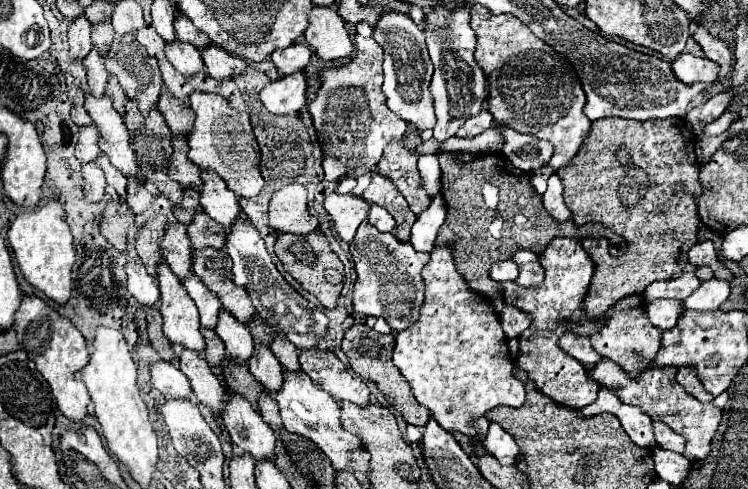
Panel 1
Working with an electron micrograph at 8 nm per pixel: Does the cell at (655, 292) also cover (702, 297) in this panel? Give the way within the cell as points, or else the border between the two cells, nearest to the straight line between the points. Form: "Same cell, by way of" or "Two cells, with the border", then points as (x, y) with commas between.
Two cells, with the border (682, 302), (684, 299), (686, 299), (686, 297), (692, 295), (692, 293), (694, 293), (694, 291), (696, 291), (698, 287), (700, 287), (701, 282)

